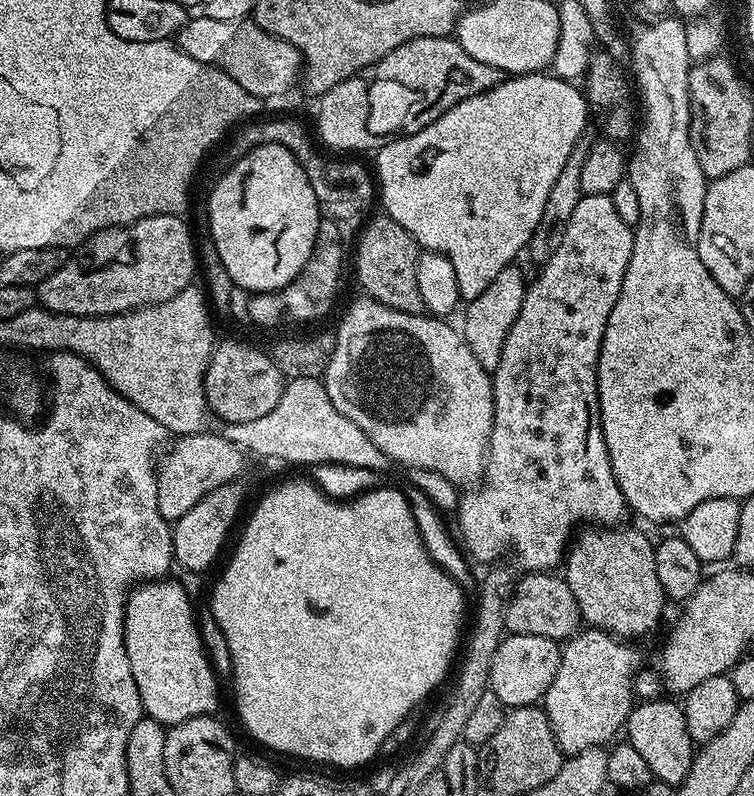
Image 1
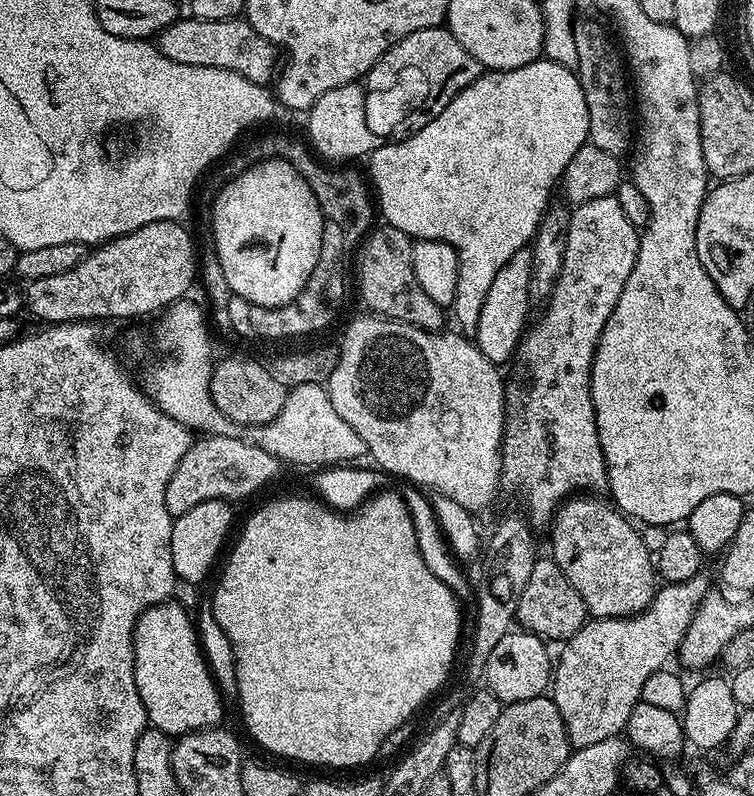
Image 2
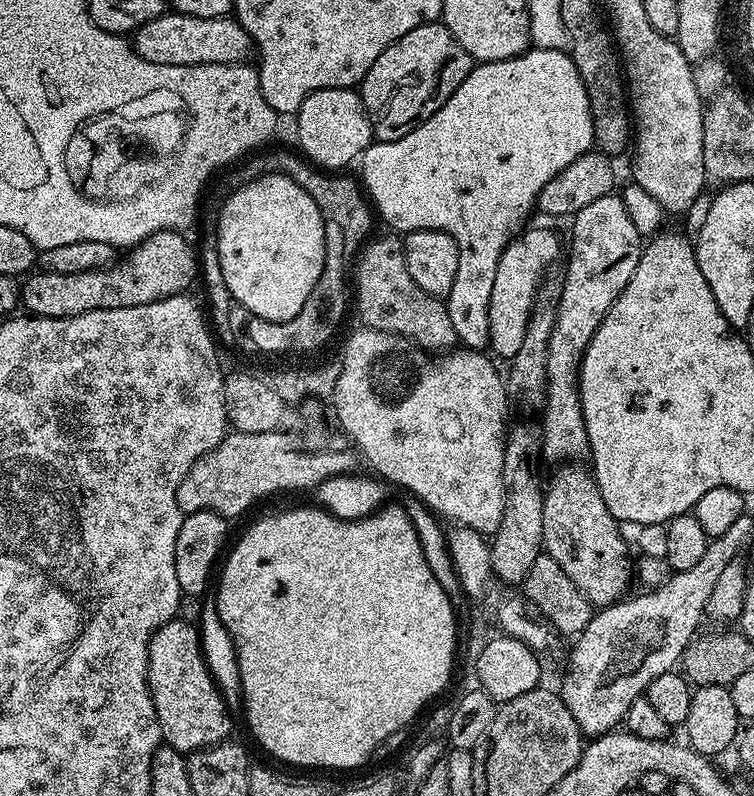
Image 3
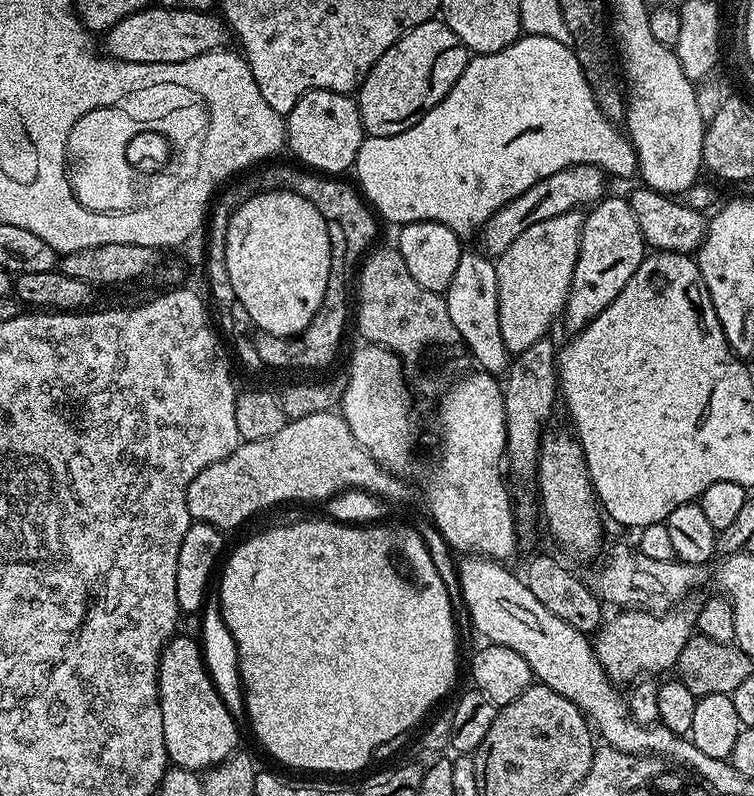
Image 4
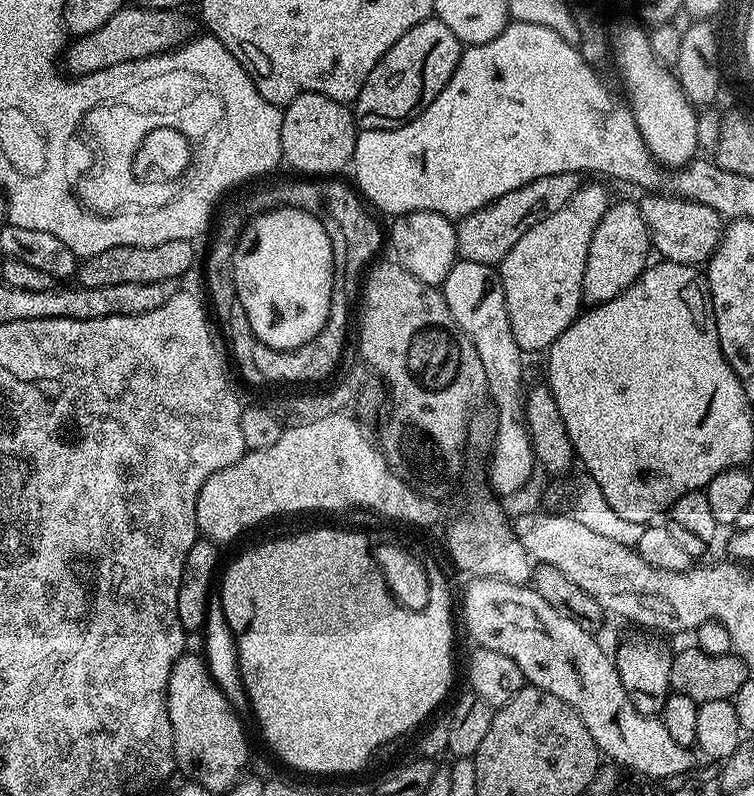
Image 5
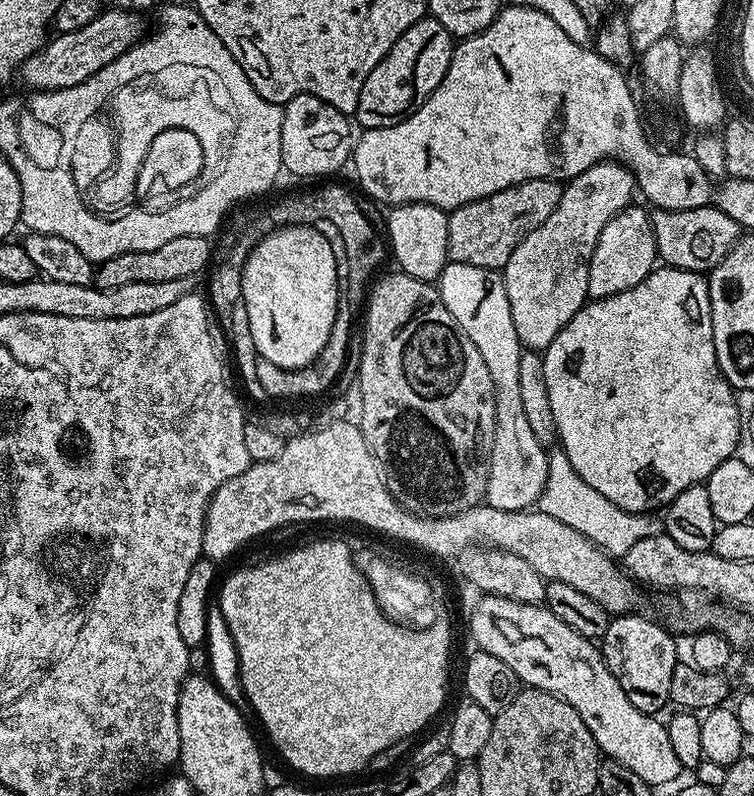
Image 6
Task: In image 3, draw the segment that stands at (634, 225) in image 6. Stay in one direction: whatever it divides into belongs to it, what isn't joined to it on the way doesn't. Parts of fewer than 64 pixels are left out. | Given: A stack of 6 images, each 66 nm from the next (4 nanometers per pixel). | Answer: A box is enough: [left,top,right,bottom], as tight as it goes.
[542,194,642,462]

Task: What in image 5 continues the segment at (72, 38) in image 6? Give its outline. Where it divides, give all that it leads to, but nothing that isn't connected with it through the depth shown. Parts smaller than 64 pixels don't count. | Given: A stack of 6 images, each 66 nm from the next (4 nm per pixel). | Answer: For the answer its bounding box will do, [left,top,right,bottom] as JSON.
[62,6,194,78]

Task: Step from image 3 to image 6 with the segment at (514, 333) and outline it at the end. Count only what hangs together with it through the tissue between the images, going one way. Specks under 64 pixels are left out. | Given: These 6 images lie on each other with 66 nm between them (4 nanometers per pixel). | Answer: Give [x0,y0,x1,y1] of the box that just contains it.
[502,160,637,349]

